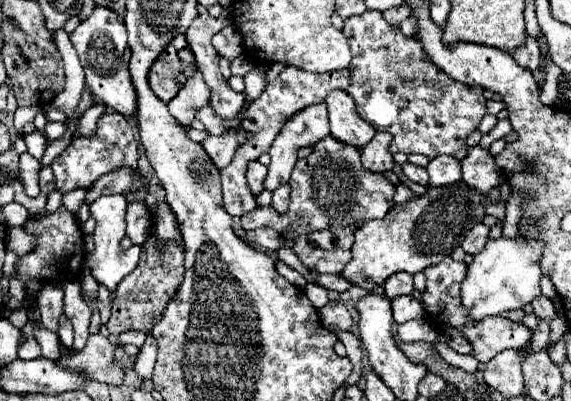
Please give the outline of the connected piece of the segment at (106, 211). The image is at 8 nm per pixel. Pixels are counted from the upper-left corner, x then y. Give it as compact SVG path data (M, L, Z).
M101 195L91 203L91 215L97 221L97 227L93 233L95 251L85 257L85 265L91 269L91 275L97 279L97 283L103 283L109 291L115 291L117 283L137 267L139 255L141 255L139 245L133 245L127 251L119 247L119 241L125 235L125 207L127 207L125 195Z

